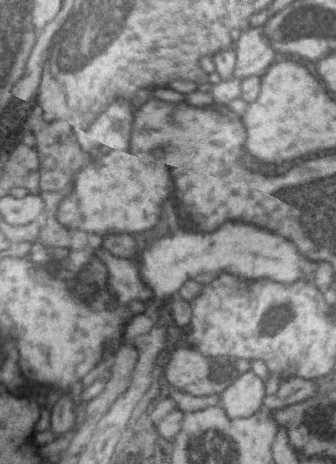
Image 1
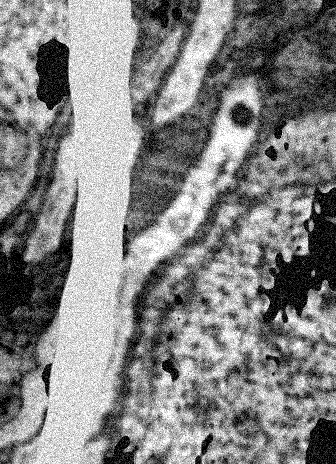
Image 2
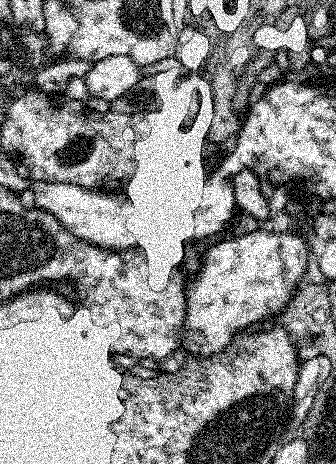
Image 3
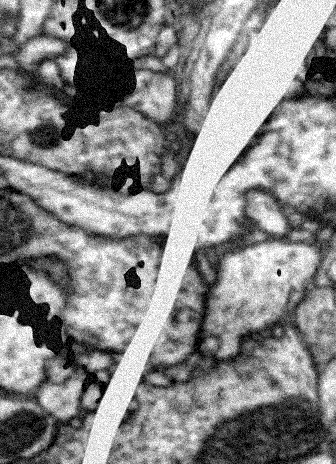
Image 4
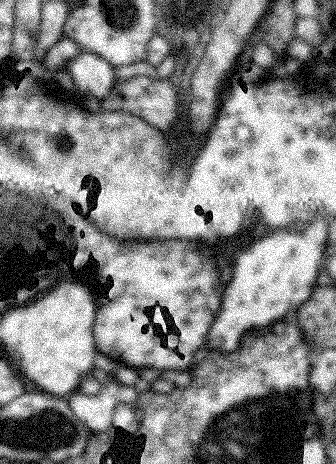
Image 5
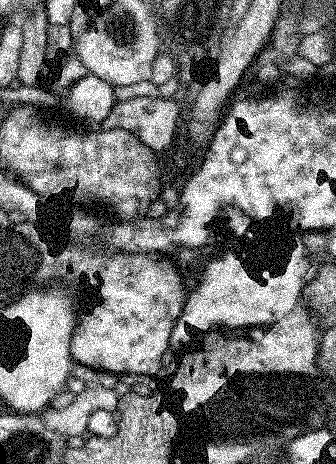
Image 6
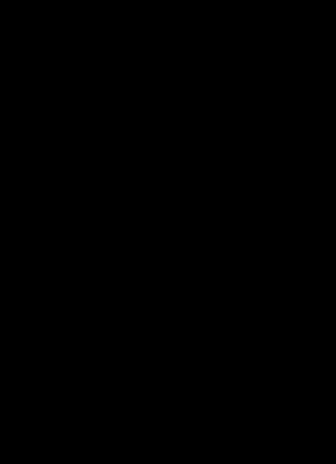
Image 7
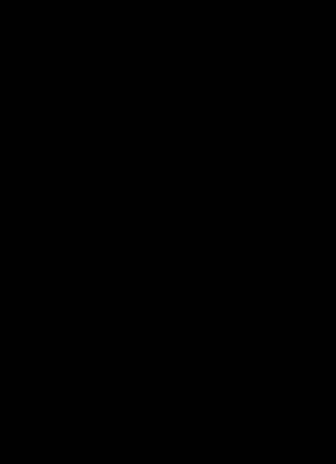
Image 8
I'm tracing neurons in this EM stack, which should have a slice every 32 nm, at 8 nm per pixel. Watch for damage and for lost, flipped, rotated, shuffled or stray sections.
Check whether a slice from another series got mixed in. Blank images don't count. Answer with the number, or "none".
2

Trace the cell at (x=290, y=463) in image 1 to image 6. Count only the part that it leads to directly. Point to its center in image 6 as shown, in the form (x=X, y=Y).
(x=60, y=39)

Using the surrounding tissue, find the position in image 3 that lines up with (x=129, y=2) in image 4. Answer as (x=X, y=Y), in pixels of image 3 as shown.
(x=149, y=8)

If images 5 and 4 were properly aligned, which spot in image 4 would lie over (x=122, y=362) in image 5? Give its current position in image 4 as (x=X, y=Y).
(x=99, y=347)

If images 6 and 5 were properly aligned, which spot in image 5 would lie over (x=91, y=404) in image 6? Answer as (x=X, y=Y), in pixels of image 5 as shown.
(x=115, y=399)

